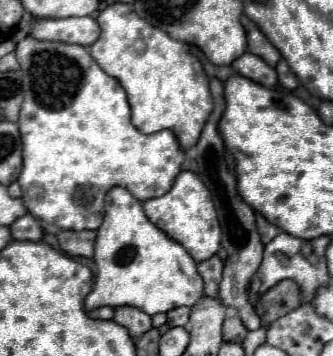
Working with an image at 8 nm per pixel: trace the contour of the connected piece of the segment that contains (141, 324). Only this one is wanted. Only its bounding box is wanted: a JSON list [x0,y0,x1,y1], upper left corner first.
[113,306,153,340]

